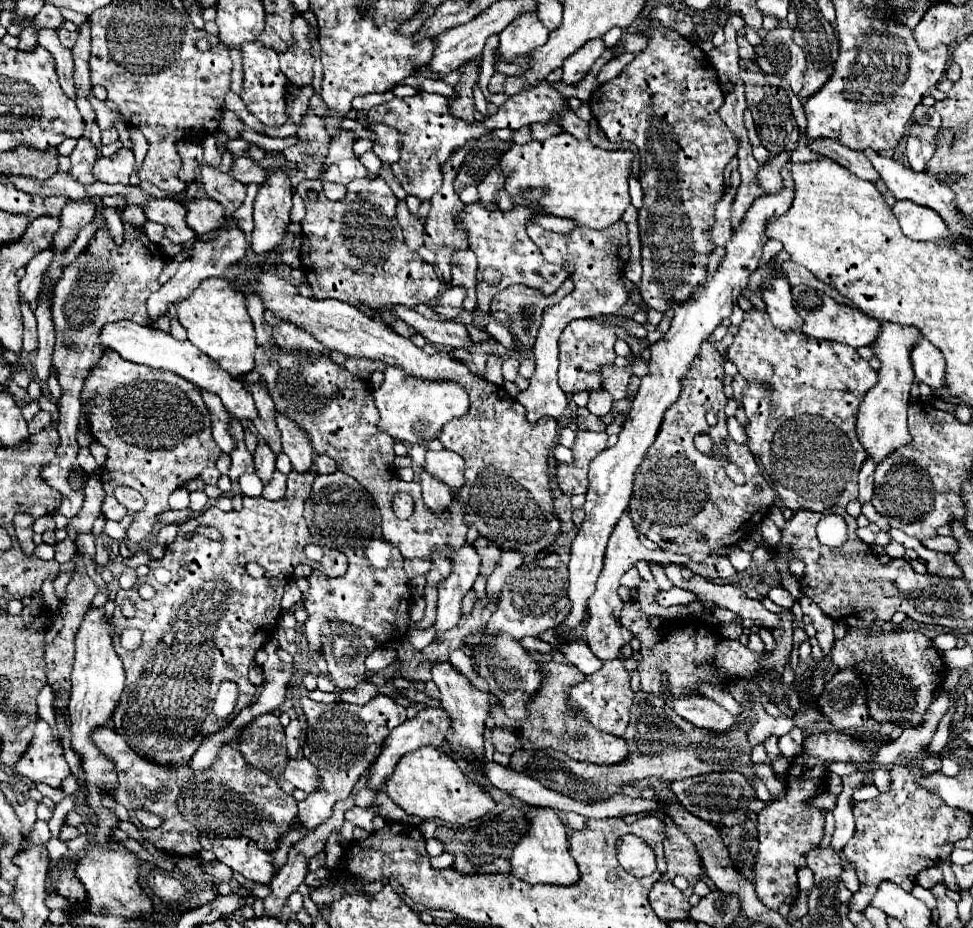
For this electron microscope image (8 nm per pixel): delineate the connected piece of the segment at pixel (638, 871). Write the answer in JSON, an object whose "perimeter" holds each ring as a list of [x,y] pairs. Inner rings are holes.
{"perimeter":[[[626,834],[617,840],[617,858],[625,870],[637,878],[655,872],[655,854],[651,846],[640,837]]]}

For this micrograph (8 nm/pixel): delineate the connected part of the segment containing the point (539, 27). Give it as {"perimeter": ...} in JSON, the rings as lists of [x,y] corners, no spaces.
{"perimeter":[[[521,14],[499,34],[499,58],[503,60],[515,60],[519,54],[527,54],[547,42],[549,30],[539,20],[539,16],[533,14]]]}

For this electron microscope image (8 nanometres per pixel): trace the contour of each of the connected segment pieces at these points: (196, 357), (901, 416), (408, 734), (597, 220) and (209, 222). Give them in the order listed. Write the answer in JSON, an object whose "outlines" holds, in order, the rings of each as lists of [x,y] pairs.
{"outlines":[[[[129,320],[107,324],[101,330],[99,340],[105,344],[105,348],[119,352],[121,358],[127,358],[131,362],[145,364],[151,368],[159,368],[159,370],[169,370],[181,378],[187,378],[189,382],[197,384],[199,388],[217,394],[231,416],[237,416],[241,420],[253,420],[257,414],[255,404],[251,402],[251,394],[247,394],[243,382],[231,378],[231,374],[227,374],[215,360],[207,358],[207,354],[199,352],[189,340],[179,342],[171,334],[165,334],[165,332],[149,328],[149,326],[139,326],[139,324],[129,322]]],[[[883,322],[877,342],[871,346],[875,356],[881,360],[879,382],[865,394],[859,414],[857,414],[857,438],[867,450],[867,454],[879,464],[891,456],[897,448],[911,444],[911,434],[907,428],[907,408],[909,408],[909,388],[913,384],[913,366],[909,360],[911,346],[919,340],[919,330],[913,326]]],[[[425,708],[421,710],[415,718],[411,720],[405,720],[403,724],[399,724],[397,728],[391,730],[391,734],[387,736],[387,740],[383,742],[383,750],[379,754],[379,758],[375,760],[375,764],[369,768],[369,780],[367,780],[367,788],[371,790],[381,790],[383,784],[387,782],[387,778],[393,774],[393,768],[395,764],[401,760],[403,754],[407,752],[413,752],[421,746],[435,746],[439,748],[445,740],[445,734],[449,730],[449,718],[447,718],[447,712],[443,708]]],[[[557,134],[543,142],[527,142],[525,146],[513,144],[501,158],[501,168],[507,176],[505,190],[513,204],[523,204],[521,192],[543,188],[543,210],[551,216],[571,218],[581,226],[603,230],[615,224],[625,208],[631,204],[629,178],[631,178],[631,150],[603,150],[595,148],[589,140],[579,142],[571,134]]],[[[191,198],[187,202],[187,224],[195,234],[217,230],[225,220],[223,206],[213,198]]]]}

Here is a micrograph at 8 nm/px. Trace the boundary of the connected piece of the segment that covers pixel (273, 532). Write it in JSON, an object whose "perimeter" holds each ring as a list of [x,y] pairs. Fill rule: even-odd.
{"perimeter":[[[291,470],[287,476],[287,492],[277,502],[243,498],[239,512],[221,512],[211,506],[201,516],[183,522],[177,538],[167,546],[165,558],[149,562],[151,572],[139,578],[139,582],[147,582],[157,590],[155,598],[141,600],[135,588],[117,592],[113,638],[119,638],[121,630],[135,626],[143,634],[143,642],[133,652],[127,652],[123,646],[117,650],[125,666],[127,686],[111,720],[115,724],[113,730],[123,734],[123,738],[141,738],[137,744],[131,744],[145,758],[157,762],[191,758],[205,736],[229,726],[245,706],[253,704],[257,688],[247,680],[247,672],[255,652],[277,630],[285,586],[285,578],[279,578],[281,574],[291,576],[297,564],[309,564],[331,578],[347,570],[347,558],[339,550],[327,548],[320,561],[309,560],[303,552],[307,544],[313,544],[313,536],[303,518],[303,504],[311,494],[315,474],[313,470],[303,474]],[[199,526],[217,528],[221,540],[213,542],[199,536],[195,532]],[[247,562],[259,562],[265,568],[265,576],[259,580],[251,578],[245,572]],[[161,566],[171,572],[169,584],[159,584],[153,578],[153,572]],[[271,578],[279,580],[277,588],[271,588]],[[123,598],[135,602],[137,612],[133,618],[121,614]],[[223,680],[237,682],[241,692],[231,716],[217,718],[213,714],[213,702]]]}

